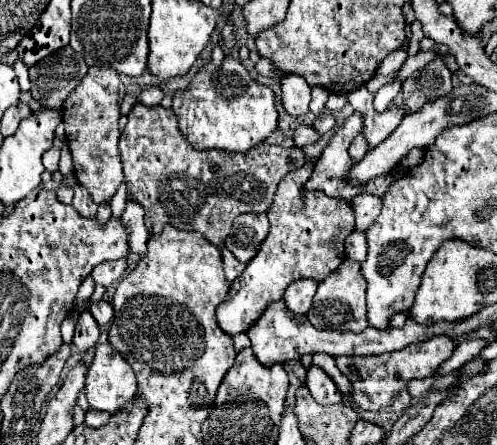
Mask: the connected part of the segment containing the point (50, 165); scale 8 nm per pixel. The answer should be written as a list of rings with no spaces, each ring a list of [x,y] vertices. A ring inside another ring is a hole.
[[[50,148],[48,152],[44,152],[44,156],[42,156],[44,168],[48,172],[56,172],[58,170],[58,158],[60,158],[60,150],[58,148]]]

